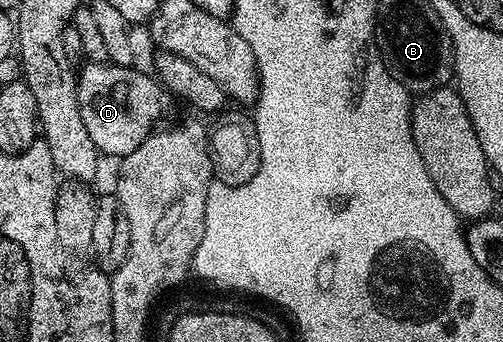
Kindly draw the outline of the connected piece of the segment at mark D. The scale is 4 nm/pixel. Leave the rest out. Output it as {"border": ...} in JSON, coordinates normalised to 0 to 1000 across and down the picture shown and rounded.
{"border":[[[235,187],[159,190],[153,211],[153,284],[157,287],[157,333],[165,345],[165,368],[173,368],[173,392],[181,392],[181,415],[203,459],[227,456],[239,462],[260,450],[304,383],[322,360],[320,351],[336,327],[338,272],[330,269],[322,237],[288,211],[278,211],[272,193],[247,199]]]}

